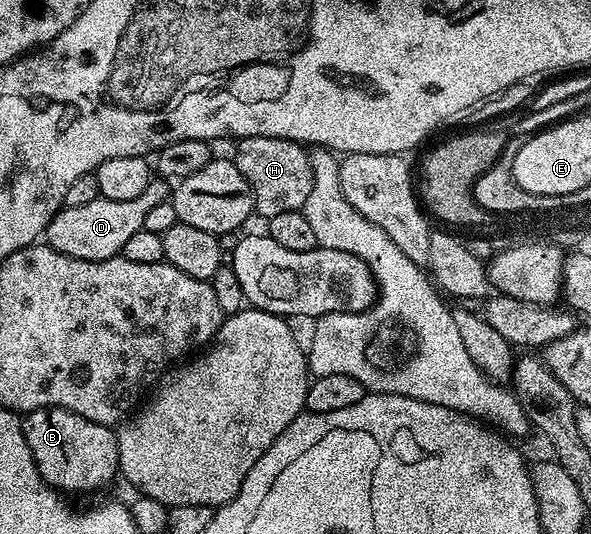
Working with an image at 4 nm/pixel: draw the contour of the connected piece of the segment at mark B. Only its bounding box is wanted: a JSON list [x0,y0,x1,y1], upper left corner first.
[22,408,120,493]

